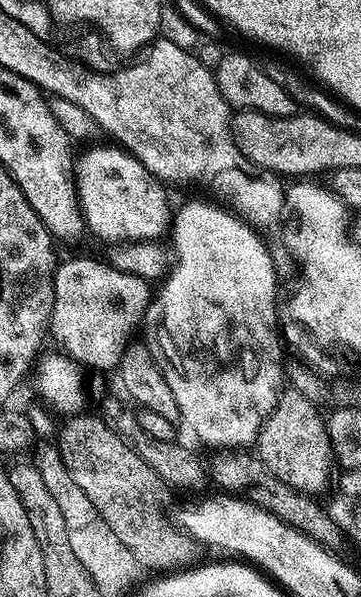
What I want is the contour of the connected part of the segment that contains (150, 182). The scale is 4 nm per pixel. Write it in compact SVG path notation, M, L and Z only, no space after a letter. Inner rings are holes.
M117 145L110 147L90 147L76 159L76 186L82 217L88 231L98 239L106 239L107 244L124 243L135 239L157 240L158 231L171 226L172 206L166 200L167 188L155 177L135 155L123 151Z

